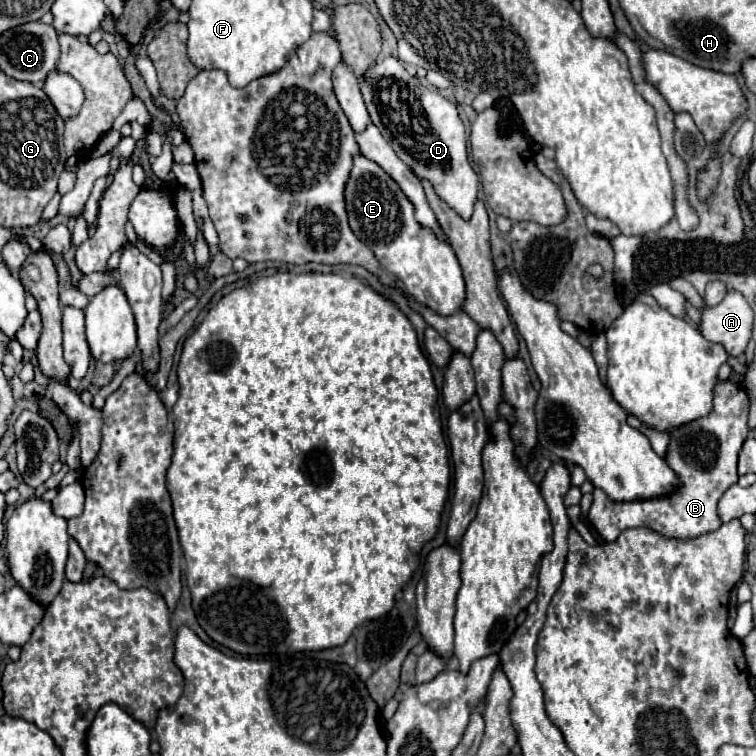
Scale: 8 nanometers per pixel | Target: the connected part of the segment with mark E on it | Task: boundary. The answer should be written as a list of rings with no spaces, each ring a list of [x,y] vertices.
[[[362,154],[354,156],[344,200],[352,232],[374,252],[382,268],[404,284],[410,296],[438,314],[454,314],[462,306],[464,280],[454,250],[446,240],[414,220],[414,204],[406,200],[406,194],[374,160],[366,160]]]

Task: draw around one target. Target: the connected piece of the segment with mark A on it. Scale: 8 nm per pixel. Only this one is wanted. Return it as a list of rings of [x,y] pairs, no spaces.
[[[732,290],[726,298],[714,306],[702,310],[700,332],[710,342],[724,344],[730,356],[744,354],[754,328],[754,312],[746,298]]]

